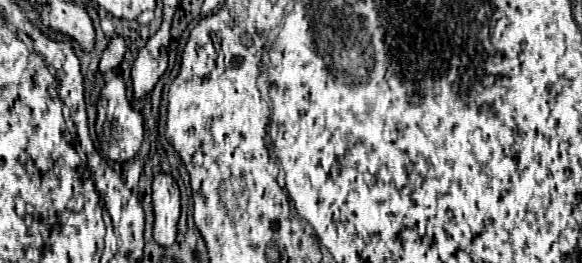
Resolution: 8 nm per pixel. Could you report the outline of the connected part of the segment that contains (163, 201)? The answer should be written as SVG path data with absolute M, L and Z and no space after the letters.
M168 174L154 176L152 206L154 206L154 240L160 246L172 246L176 242L176 224L180 216L180 192L172 176Z

